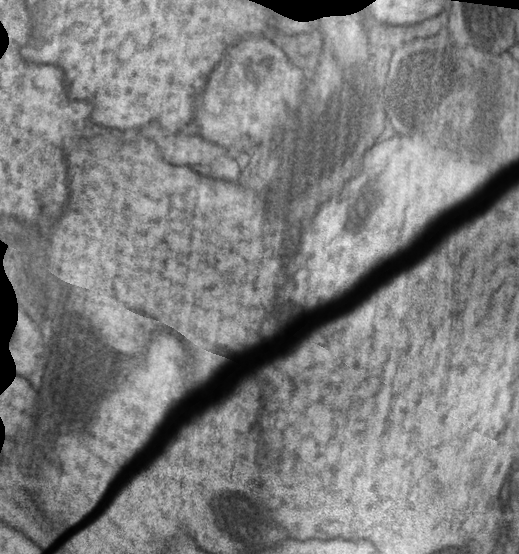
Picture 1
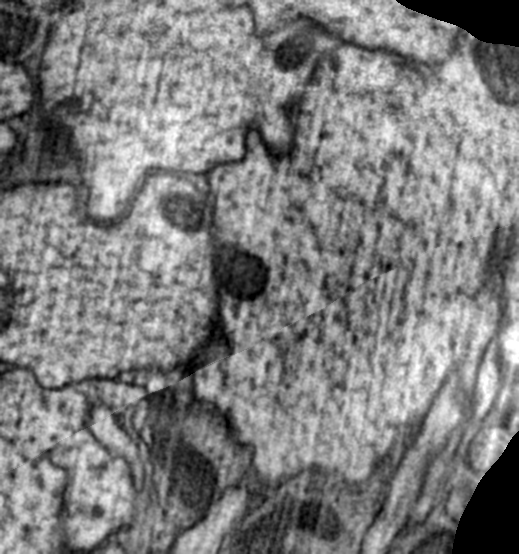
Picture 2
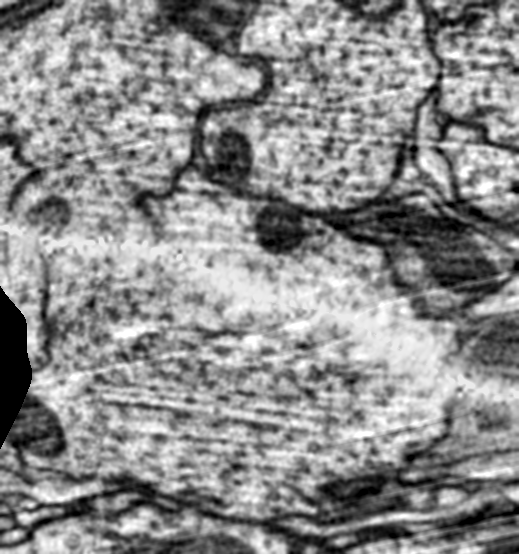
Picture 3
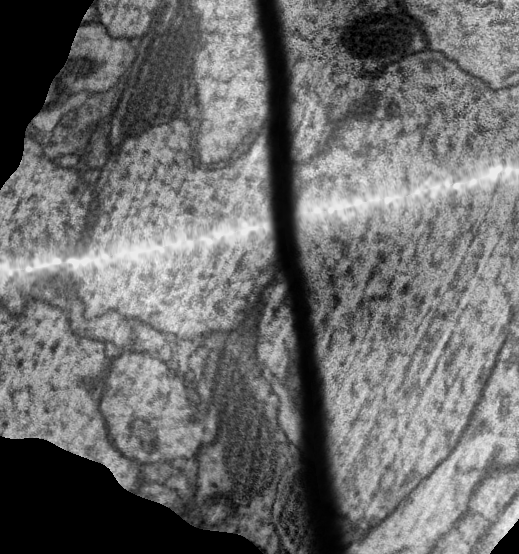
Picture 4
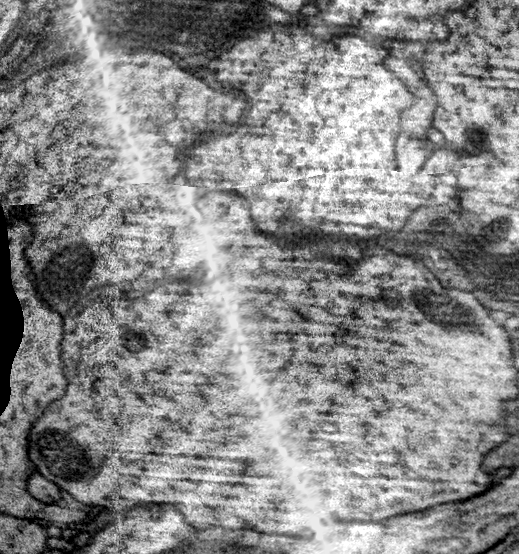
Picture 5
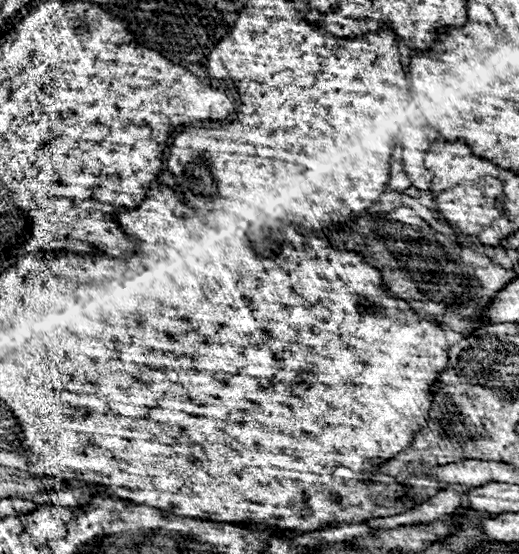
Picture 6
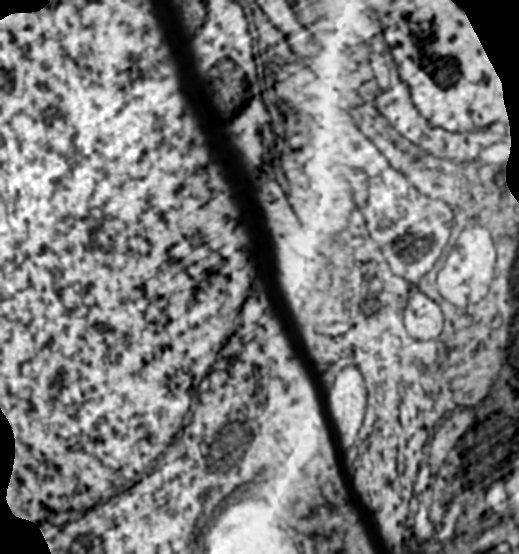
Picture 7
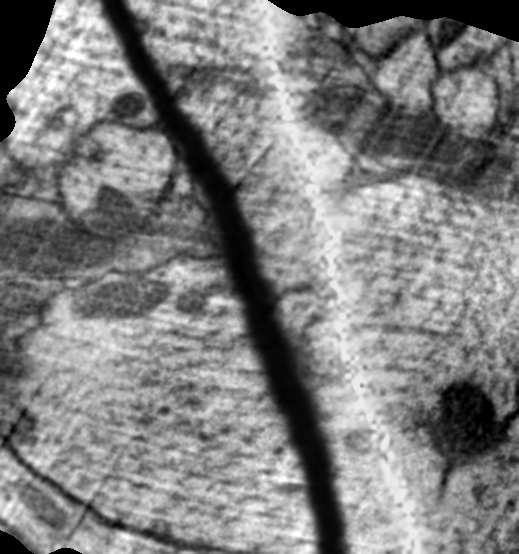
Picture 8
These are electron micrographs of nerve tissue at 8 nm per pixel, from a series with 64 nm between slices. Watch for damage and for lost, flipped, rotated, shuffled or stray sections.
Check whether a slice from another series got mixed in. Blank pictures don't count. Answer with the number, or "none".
7

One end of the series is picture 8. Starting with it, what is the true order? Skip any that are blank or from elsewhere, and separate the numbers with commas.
8, 5, 4, 1, 6, 3, 2

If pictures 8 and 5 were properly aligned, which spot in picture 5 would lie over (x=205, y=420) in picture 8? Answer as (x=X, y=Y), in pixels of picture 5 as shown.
(x=329, y=398)

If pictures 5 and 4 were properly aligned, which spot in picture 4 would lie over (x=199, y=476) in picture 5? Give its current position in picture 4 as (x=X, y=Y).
(x=491, y=251)

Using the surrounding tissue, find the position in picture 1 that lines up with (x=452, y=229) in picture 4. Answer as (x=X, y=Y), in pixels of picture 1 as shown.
(x=437, y=425)

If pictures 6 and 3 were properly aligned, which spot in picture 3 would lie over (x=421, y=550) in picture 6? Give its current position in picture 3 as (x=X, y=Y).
(x=465, y=543)

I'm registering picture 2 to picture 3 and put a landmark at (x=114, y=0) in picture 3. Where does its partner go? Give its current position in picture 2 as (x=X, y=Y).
(x=72, y=54)

